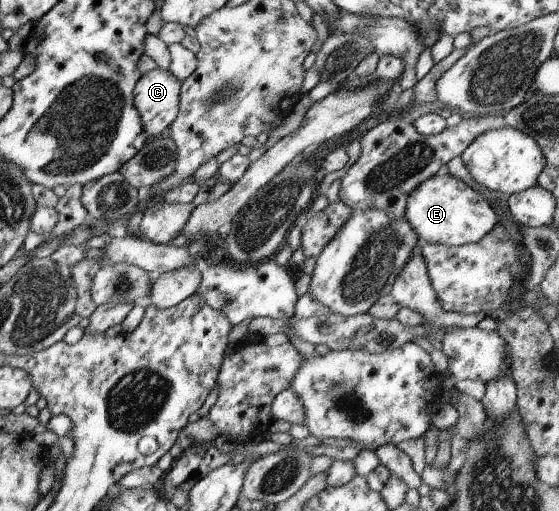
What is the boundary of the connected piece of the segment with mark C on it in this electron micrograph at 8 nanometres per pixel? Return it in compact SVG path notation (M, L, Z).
M158 67L142 73L142 76L136 80L132 90L133 104L148 138L162 134L162 130L174 122L178 110L180 85L181 83L168 70L161 70Z

